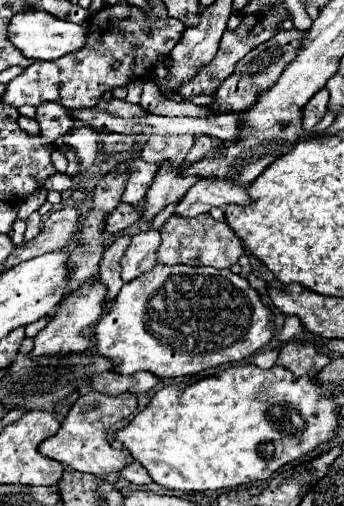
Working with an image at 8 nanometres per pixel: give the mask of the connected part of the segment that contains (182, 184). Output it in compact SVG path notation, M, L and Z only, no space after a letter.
M163 165L159 169L151 189L147 191L145 205L141 209L141 217L145 221L153 221L153 217L161 213L167 205L183 199L189 187L199 181L199 177L179 177L179 173L181 173L181 167Z

